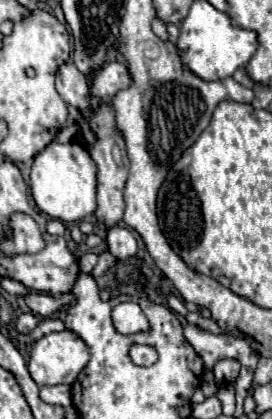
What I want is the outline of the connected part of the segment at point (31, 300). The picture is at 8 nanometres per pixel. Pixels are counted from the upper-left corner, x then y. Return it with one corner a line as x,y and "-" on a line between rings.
28,292
24,296
24,302
26,306
34,312
34,314
40,314
40,316
50,316
52,312
56,312
60,306
64,304
70,304
74,300
74,295
64,294
60,298
54,298
54,296
48,296
48,294
42,294
42,292

